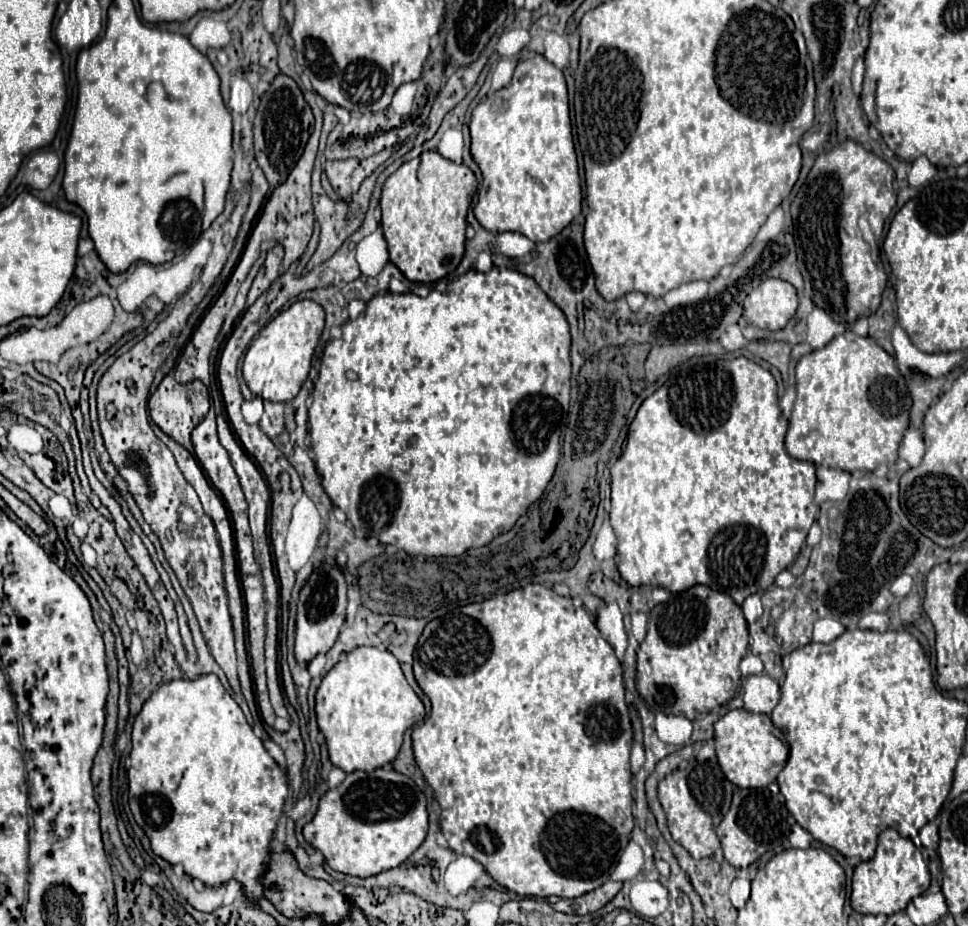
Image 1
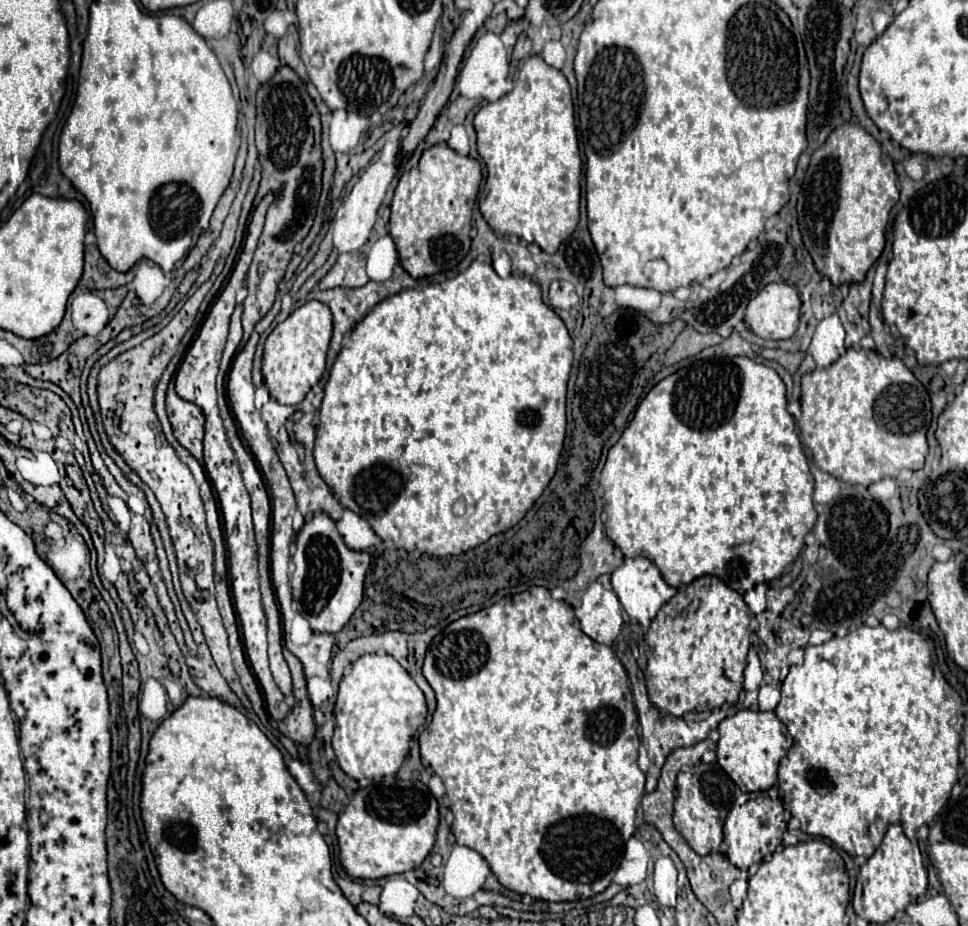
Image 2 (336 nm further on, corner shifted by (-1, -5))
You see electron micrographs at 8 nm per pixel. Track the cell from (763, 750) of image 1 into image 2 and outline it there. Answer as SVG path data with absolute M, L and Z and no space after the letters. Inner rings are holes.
M739 710L737 714L727 716L717 731L717 762L743 792L769 790L777 782L777 766L787 752L789 734L785 724L773 712Z

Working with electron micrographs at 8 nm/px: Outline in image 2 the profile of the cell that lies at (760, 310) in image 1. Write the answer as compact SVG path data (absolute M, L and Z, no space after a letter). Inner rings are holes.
M767 284L747 305L745 324L765 340L787 340L799 324L801 300L793 286Z

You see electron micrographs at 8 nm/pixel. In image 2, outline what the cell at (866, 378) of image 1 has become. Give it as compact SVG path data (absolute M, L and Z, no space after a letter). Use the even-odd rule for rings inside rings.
M849 348L837 362L833 362L829 368L823 368L823 370L813 370L809 374L803 376L801 380L801 410L803 410L803 416L799 420L799 428L801 428L801 438L803 442L811 448L813 452L813 460L815 460L815 466L835 478L839 478L841 482L841 490L845 486L851 486L851 484L863 484L863 486L869 486L873 482L879 482L883 478L897 478L901 474L901 470L921 470L923 464L925 464L925 456L927 456L927 430L929 430L929 424L931 424L931 400L929 400L929 394L925 390L925 386L913 376L913 372L899 360L899 358L885 358L881 354L877 354L875 350L853 350Z

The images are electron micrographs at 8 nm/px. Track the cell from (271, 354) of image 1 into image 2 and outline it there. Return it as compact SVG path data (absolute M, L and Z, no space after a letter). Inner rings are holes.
M317 300L297 308L287 320L279 322L265 340L263 352L263 380L269 386L271 398L281 404L299 404L305 394L321 380L333 330L331 310Z

